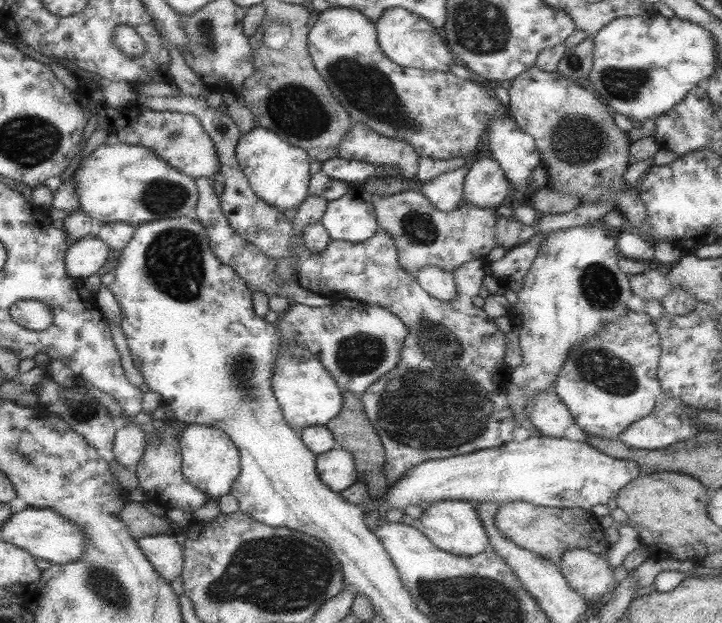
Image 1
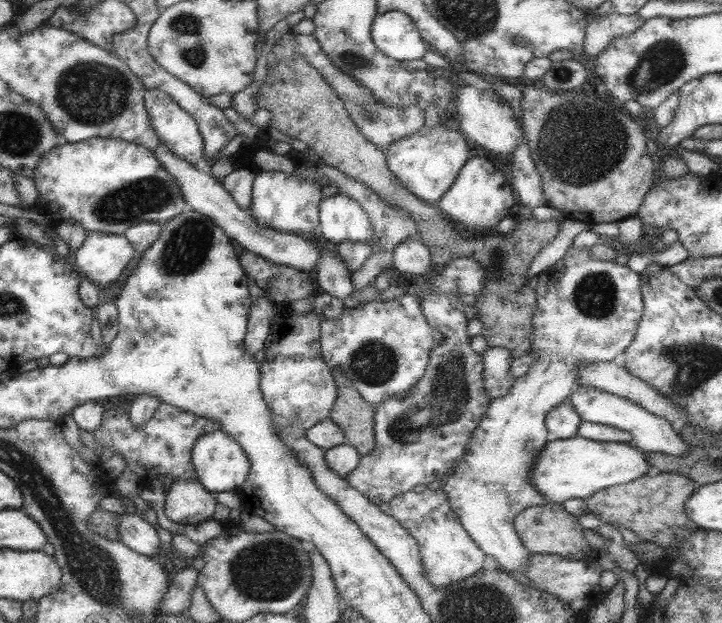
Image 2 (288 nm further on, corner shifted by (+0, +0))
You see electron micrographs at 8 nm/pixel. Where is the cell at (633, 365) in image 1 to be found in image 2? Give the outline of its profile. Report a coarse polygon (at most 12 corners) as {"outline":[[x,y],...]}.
{"outline":[[577,386],[581,422],[629,434],[643,454],[683,456],[671,422],[631,400]]}

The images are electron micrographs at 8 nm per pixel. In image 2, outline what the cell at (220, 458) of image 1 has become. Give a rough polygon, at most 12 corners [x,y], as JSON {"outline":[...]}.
{"outline":[[203,434],[191,450],[207,492],[235,492],[247,454],[229,434]]}

